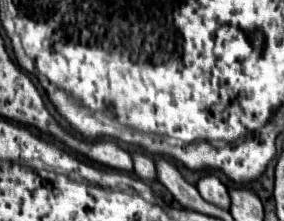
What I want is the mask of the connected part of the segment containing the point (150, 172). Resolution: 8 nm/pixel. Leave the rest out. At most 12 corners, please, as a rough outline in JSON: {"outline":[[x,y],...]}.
{"outline":[[132,152],[134,174],[154,180],[154,160],[144,152]]}

